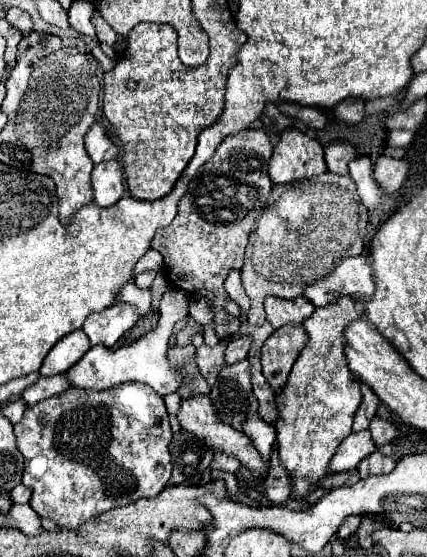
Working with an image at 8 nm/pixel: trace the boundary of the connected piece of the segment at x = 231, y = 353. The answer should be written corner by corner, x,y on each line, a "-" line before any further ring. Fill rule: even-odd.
249,335
237,337
235,341
231,341
231,343
227,345
225,363
237,363
237,361
245,359
247,353
249,353
249,347
251,347
251,337
249,337

